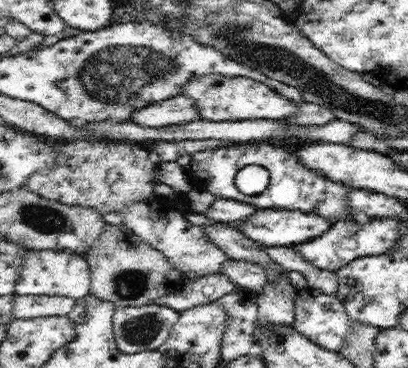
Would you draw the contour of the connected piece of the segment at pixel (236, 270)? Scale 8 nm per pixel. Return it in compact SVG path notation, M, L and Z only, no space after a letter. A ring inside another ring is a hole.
M227 258L220 267L213 269L210 273L225 275L233 283L255 295L265 283L265 270L263 268L239 259Z

